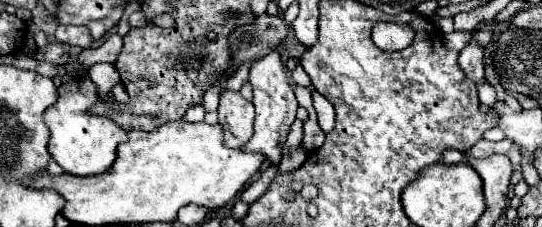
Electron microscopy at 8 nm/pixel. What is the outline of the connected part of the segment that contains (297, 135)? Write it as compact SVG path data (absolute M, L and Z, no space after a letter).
M295 120L290 128L288 138L282 149L282 156L290 154L295 150L302 142L303 138L303 122L301 120Z

